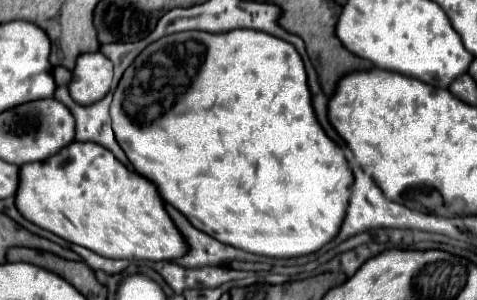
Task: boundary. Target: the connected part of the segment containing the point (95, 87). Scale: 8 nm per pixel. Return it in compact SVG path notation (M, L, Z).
M103 53L79 55L69 83L69 93L79 105L101 101L111 89L113 67Z

